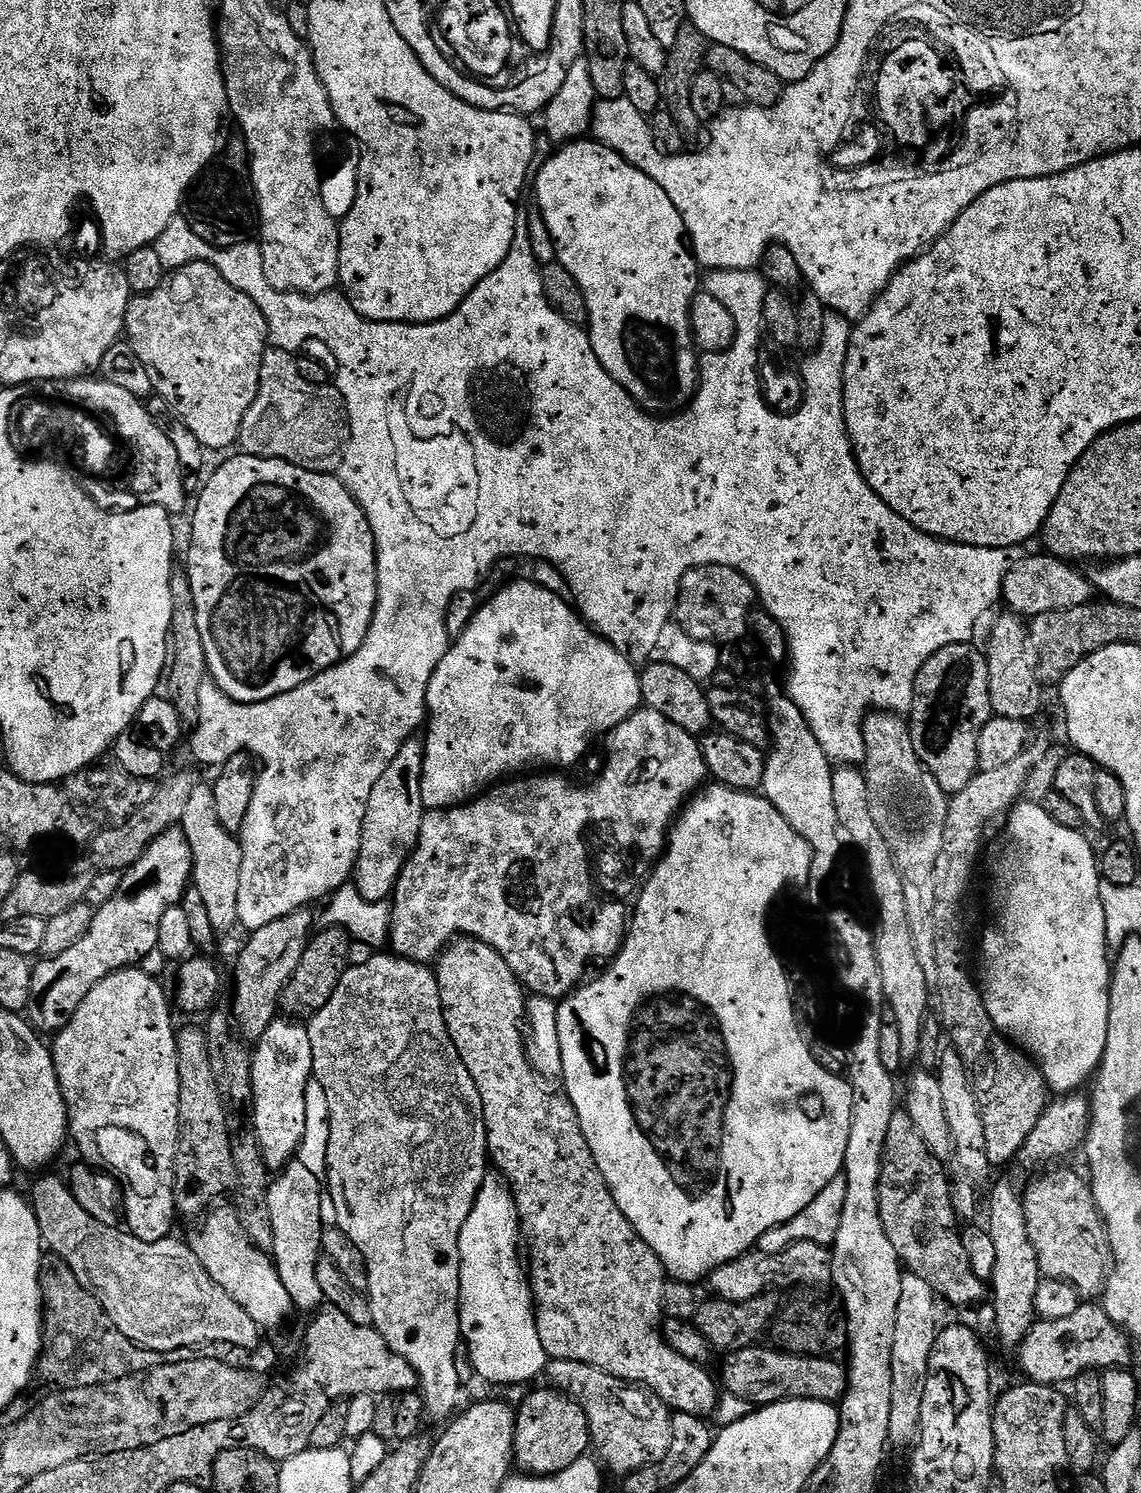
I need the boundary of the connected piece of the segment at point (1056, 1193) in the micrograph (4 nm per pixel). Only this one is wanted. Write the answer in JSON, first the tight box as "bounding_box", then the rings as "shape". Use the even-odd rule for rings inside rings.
{"bounding_box":[1023,1168,1112,1298],"shape":[[[1055,1168],[1048,1170],[1053,1172],[1045,1171],[1040,1174],[1045,1176],[1030,1181],[1028,1189],[1023,1189],[1028,1240],[1034,1246],[1034,1254],[1038,1254],[1038,1266],[1047,1279],[1065,1280],[1071,1288],[1080,1293],[1081,1297],[1096,1298],[1103,1293],[1104,1281],[1107,1280],[1112,1268],[1112,1247],[1108,1242],[1108,1231],[1094,1202],[1091,1183],[1083,1175],[1080,1177],[1068,1168]]]}

